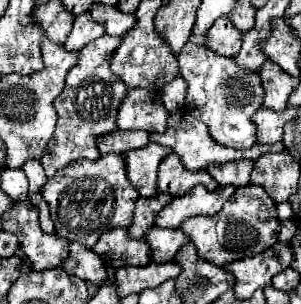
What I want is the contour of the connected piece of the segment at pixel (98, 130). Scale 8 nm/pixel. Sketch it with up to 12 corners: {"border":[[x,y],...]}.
{"border":[[119,37],[79,51],[53,101],[47,177],[97,159],[127,87],[107,61]]}

